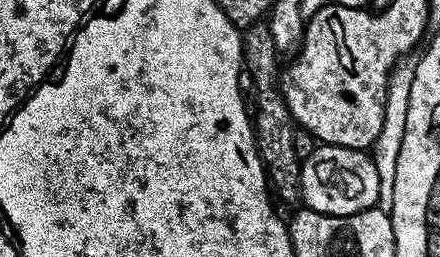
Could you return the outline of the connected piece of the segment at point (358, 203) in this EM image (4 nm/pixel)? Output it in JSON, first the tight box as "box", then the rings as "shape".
{"box":[300,144,378,217],"shape":[[[321,144],[314,155],[303,158],[300,195],[307,208],[319,213],[331,217],[354,215],[377,204],[378,171],[367,152]]]}

